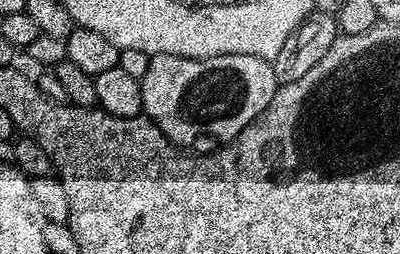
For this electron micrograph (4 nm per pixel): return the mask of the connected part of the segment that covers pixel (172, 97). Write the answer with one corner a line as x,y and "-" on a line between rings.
175,54
151,56
147,74
143,74
140,82
144,115
152,120
155,126
159,126
162,134
175,146
189,144
200,136
214,136
221,140
217,142
232,140
267,107
279,87
272,63
251,54
227,54
212,56
206,60
183,58

